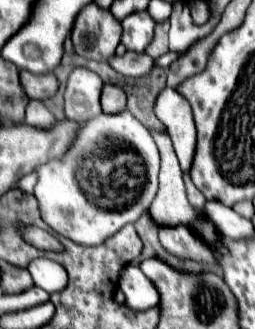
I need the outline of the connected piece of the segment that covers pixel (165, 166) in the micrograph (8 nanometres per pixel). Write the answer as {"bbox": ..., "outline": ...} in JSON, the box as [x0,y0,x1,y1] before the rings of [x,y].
{"bbox":[150,131,200,227],"outline":[[[152,131],[152,137],[156,139],[156,145],[160,149],[162,169],[160,169],[160,189],[150,205],[150,215],[158,225],[192,227],[200,211],[196,211],[186,197],[182,171],[176,153],[172,149],[172,143],[168,139],[168,133]]]}

